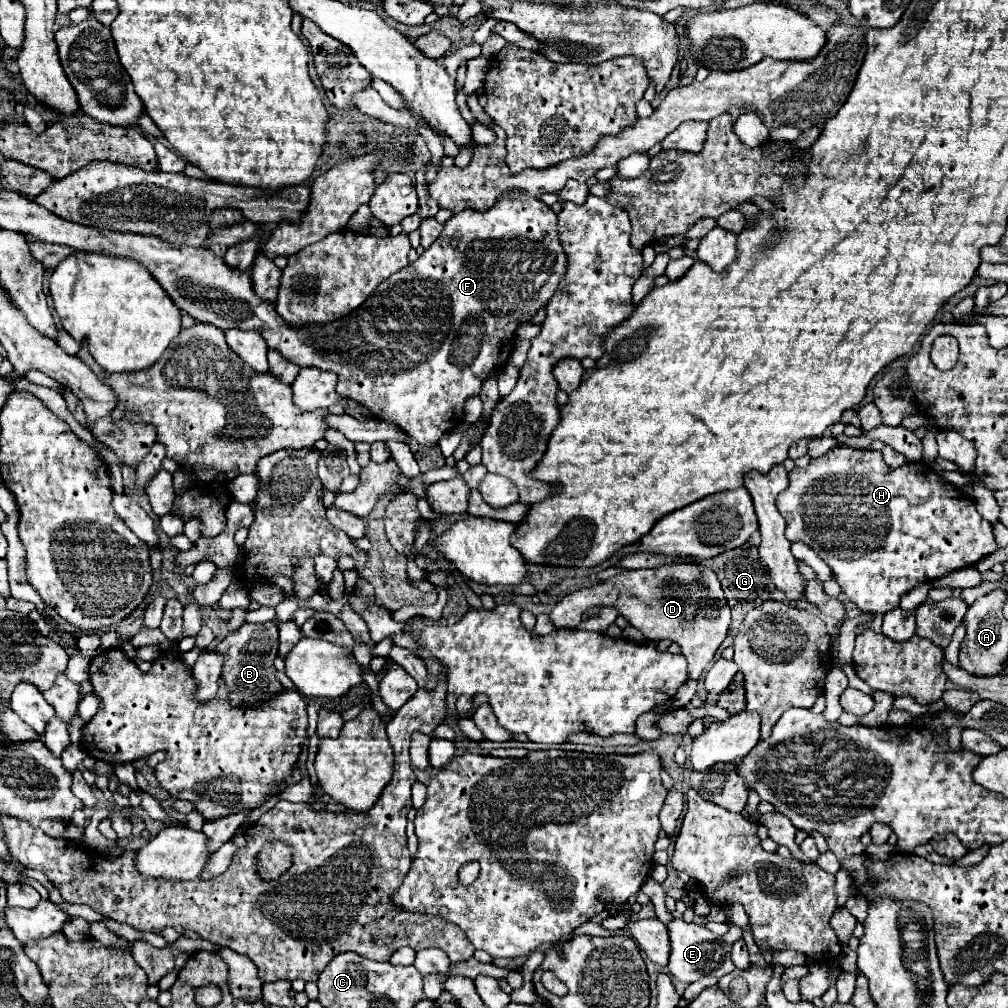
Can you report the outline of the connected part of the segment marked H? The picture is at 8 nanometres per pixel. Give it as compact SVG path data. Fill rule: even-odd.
M836 446L824 456L810 460L806 468L794 468L788 476L788 488L776 498L776 506L786 520L786 538L814 548L832 568L844 596L864 612L884 614L896 610L902 596L920 582L942 578L996 552L992 524L978 514L974 502L962 490L946 482L926 462L890 468L882 452Z

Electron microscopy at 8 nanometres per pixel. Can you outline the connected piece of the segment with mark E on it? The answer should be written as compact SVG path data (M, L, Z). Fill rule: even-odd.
M674 918L668 924L668 934L670 934L670 942L672 942L672 952L670 952L670 962L668 962L668 970L672 976L676 976L680 982L696 982L702 976L714 976L720 978L728 972L732 972L736 966L730 958L730 950L734 946L736 940L742 938L742 928L738 924L728 922L728 932L724 936L716 936L712 934L708 928L698 926L698 924L686 924L682 918Z

